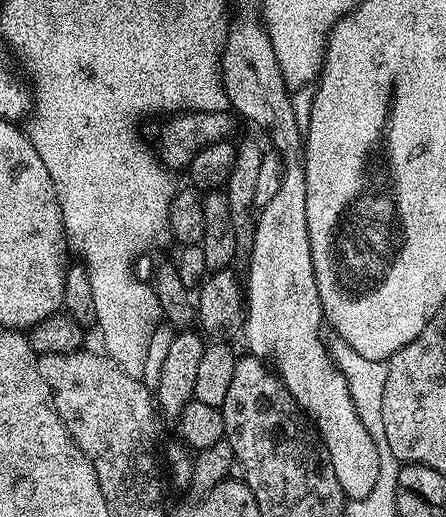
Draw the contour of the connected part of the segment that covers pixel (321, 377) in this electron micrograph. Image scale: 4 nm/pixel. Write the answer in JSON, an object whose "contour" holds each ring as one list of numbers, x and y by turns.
{"contour":[[243,16,235,25,228,27,225,32,225,39,223,42,223,54,221,57,221,75,223,78,223,89,227,95,228,105,232,109,236,108,241,115,247,120,252,120,259,128,264,128,267,131,267,136,271,139,270,146,276,153,278,153,280,162,283,164,283,177,281,178,281,186,279,187,277,194,274,195,273,200,261,208,258,213,255,222,255,237,253,238,253,246,249,253,249,259,251,259,251,265,247,268,247,276,245,275,245,299,247,301,247,323,245,325,245,337,247,336,247,348,246,351,250,355,255,356,257,359,266,362,273,369,276,376,283,381,283,385,289,390,289,394,293,399,299,403,299,407,303,409,304,416,311,421,316,432,319,433,319,439,323,441,323,445,327,447,327,453,329,458,333,462,333,474,337,474,337,482,341,482,341,490,346,494,348,501,360,500,365,498,369,494,373,494,373,490,377,486,379,481,379,466,381,463,381,448,373,442,373,438,369,434,369,430,365,430,365,422,361,422,361,418,357,410,355,409,355,402,351,397,351,390,349,388,349,382,345,380,345,374,341,374,341,370,335,364,335,359,327,352,327,346,324,337,319,337,319,331,325,328,325,321,323,318,323,303,319,297,319,291,317,290,317,278,315,277,315,270,313,268,313,254,311,253,311,246,309,244,309,222,306,218,306,198,307,198,307,178,306,178,306,159,305,159,305,128,301,123,301,116,295,113,295,104,291,101,293,96,292,89,288,88,285,78,281,74,281,66,277,62,277,54,273,52,273,42,266,27,255,16]]}

